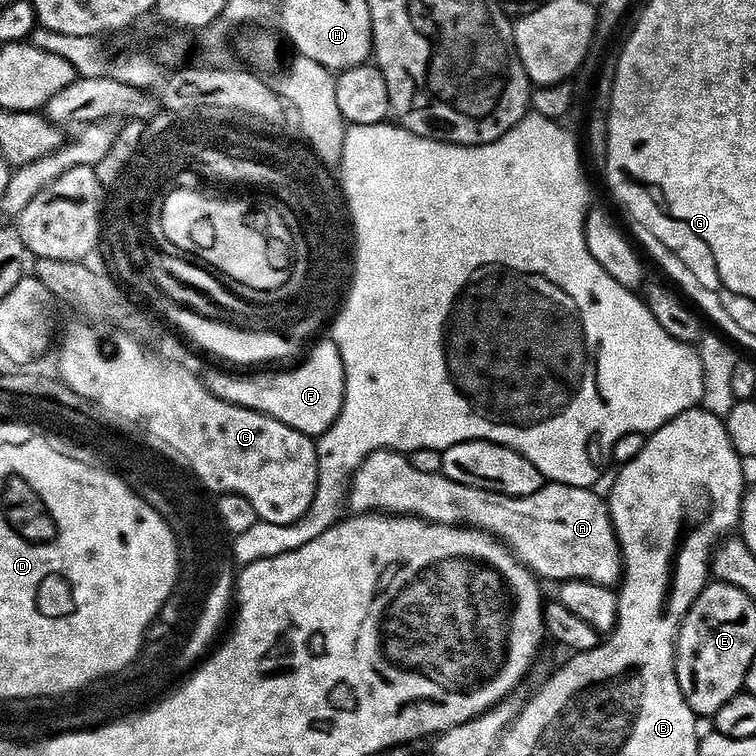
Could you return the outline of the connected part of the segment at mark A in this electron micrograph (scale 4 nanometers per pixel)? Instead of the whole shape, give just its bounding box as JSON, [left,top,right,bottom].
[346,448,622,586]

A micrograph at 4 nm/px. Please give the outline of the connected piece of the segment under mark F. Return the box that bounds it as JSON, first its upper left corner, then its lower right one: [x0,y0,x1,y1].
[202,338,344,438]

